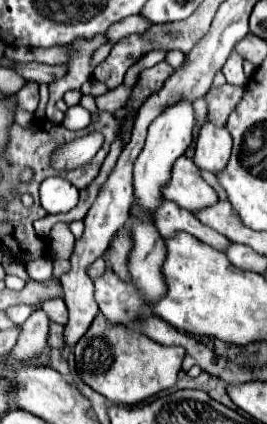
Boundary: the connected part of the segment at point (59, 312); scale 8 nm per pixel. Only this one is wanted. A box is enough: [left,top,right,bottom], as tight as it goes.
[42,298,68,324]

